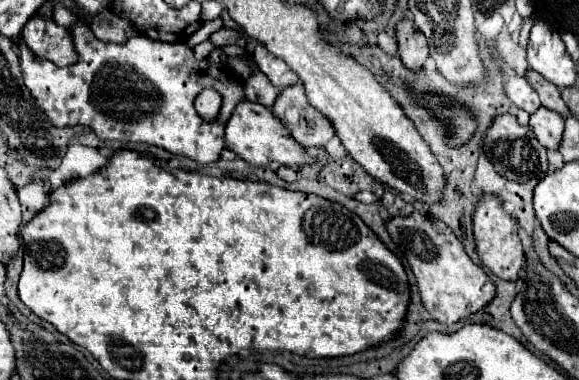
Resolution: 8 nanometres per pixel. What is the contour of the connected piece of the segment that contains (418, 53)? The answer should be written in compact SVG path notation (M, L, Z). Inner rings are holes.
M405 18L405 20L397 22L395 38L397 38L399 56L401 56L405 66L415 70L415 68L425 64L425 60L429 56L427 40L425 40L423 32L419 32L419 28L413 24L411 18Z

